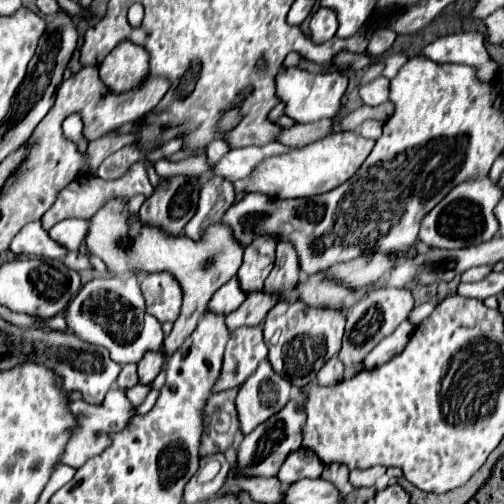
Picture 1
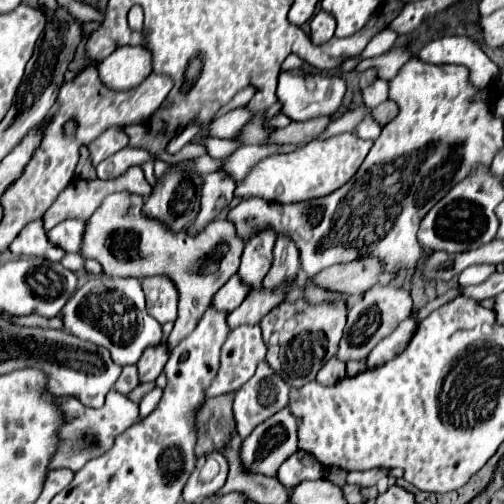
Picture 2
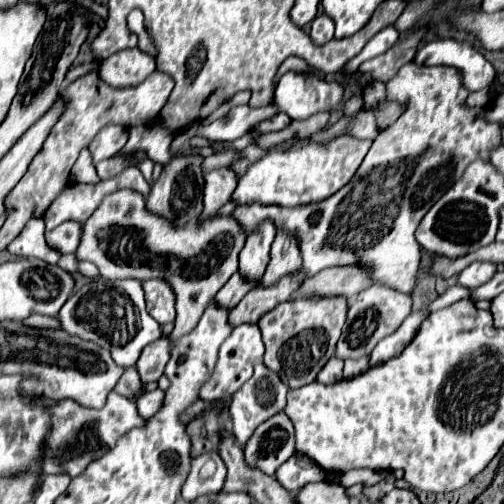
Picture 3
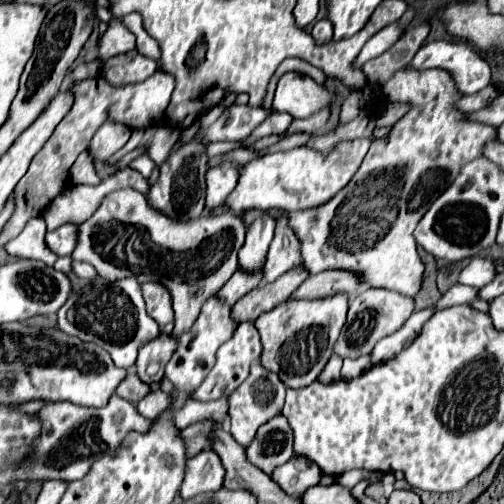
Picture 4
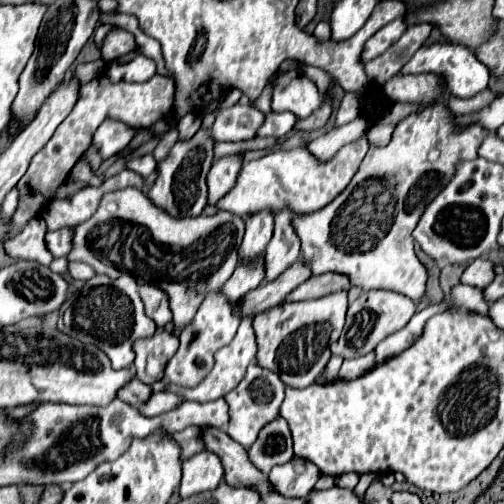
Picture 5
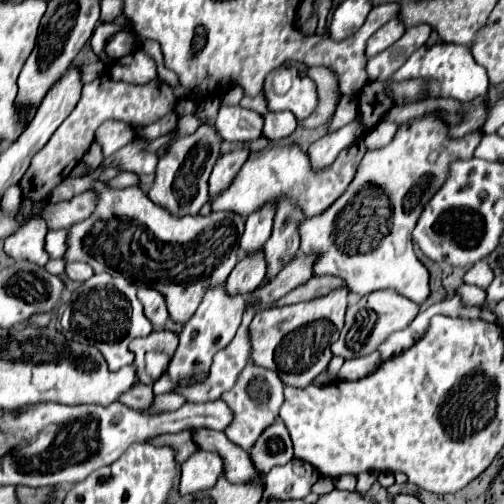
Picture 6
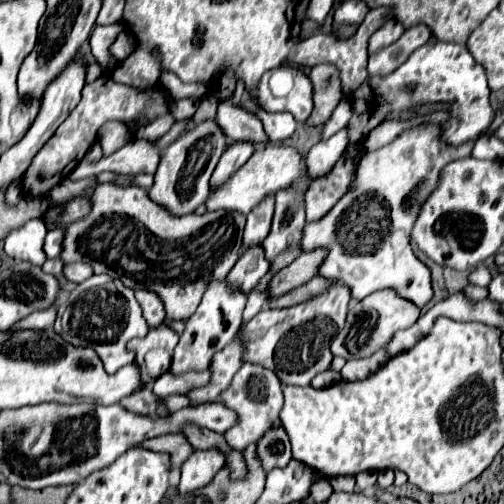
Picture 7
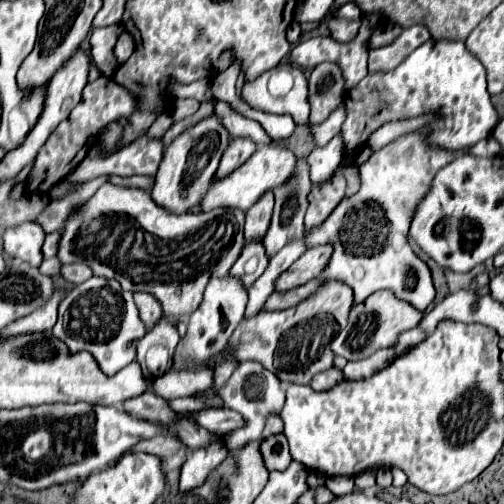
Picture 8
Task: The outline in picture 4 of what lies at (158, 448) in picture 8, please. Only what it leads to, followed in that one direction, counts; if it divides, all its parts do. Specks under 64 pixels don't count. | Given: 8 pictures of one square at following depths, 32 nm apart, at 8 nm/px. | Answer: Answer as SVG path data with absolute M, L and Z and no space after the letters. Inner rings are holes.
M198 422L180 432L180 436L184 436L184 444L188 444L188 458L192 458L204 450L210 450L208 434L214 428L216 428L216 424L212 424L212 422Z

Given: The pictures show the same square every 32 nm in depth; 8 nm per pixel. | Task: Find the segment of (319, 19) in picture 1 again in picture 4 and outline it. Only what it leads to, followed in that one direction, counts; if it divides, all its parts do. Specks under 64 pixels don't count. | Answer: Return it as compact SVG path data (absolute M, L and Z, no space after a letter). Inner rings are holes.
M318 20L316 24L314 24L314 30L312 30L312 36L314 36L314 40L318 42L318 44L324 44L324 42L328 42L328 40L332 40L332 24L330 24L330 20Z

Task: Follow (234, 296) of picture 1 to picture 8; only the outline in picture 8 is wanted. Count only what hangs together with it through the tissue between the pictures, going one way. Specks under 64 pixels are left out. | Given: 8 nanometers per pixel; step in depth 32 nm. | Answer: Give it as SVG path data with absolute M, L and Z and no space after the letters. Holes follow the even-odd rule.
M252 240L252 242L246 242L246 246L242 248L240 258L230 268L230 276L240 278L240 282L246 288L250 288L256 282L256 278L262 276L266 266L268 266L268 258L266 258L262 240Z

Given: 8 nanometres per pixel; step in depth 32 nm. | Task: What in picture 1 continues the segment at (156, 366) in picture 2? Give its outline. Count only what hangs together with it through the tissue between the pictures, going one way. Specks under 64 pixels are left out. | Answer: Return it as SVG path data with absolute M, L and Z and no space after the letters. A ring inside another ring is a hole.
M162 348L156 352L146 352L146 356L138 362L140 384L152 384L154 378L160 374L164 362L166 362L166 356L164 356Z

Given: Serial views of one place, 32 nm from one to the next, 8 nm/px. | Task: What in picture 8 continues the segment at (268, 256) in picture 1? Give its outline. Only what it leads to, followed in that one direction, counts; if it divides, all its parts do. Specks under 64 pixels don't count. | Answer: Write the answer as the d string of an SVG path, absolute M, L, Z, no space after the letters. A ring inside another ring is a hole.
M266 192L258 200L258 204L246 212L246 230L244 230L246 242L254 238L262 238L266 234L272 218L272 208L274 208L274 196L272 192Z

